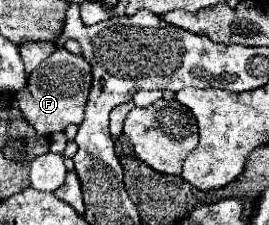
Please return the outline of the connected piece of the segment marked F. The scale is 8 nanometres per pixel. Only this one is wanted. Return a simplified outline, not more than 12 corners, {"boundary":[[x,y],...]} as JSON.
{"boundary":[[56,49],[16,93],[40,137],[82,123],[92,73]]}

